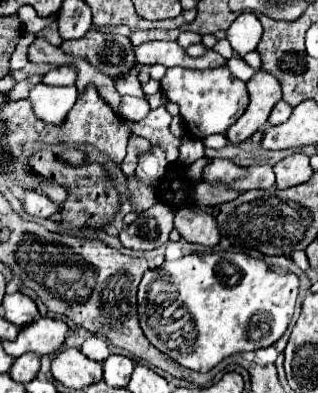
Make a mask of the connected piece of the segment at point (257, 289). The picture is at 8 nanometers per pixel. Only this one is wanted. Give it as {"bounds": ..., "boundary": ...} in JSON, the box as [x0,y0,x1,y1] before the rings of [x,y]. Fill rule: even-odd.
{"bounds":[138,252,298,372],"boundary":[[[194,252],[182,260],[166,262],[160,270],[144,274],[138,288],[140,328],[154,348],[180,366],[196,372],[210,372],[218,362],[232,354],[272,346],[286,332],[288,322],[292,320],[296,296],[298,278],[282,270],[272,270],[262,260],[234,252]]]}

